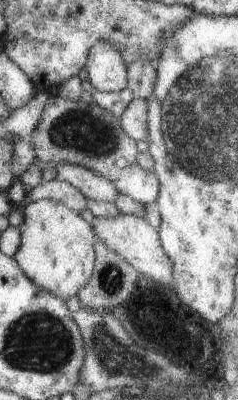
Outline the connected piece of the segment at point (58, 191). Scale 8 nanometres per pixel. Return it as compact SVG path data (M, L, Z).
M48 180L26 191L25 205L29 201L53 200L79 212L86 208L87 199L81 190L61 180Z

